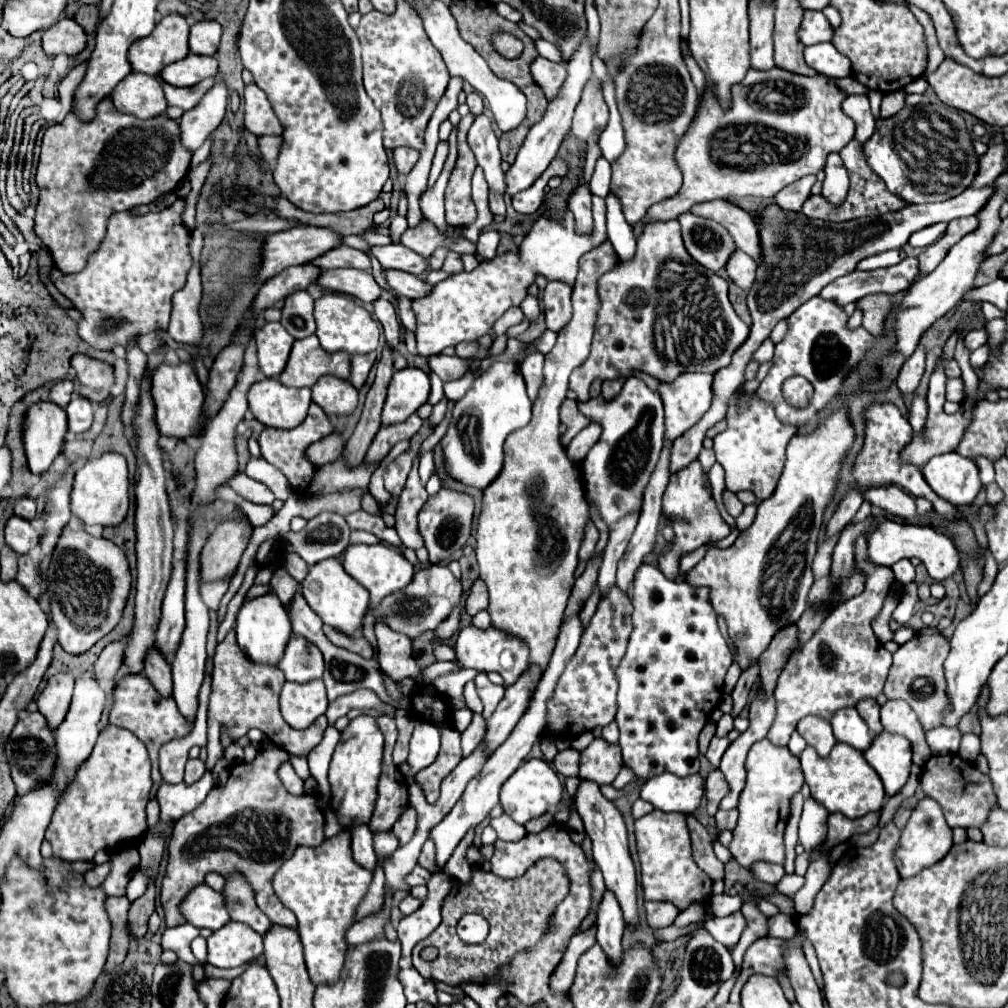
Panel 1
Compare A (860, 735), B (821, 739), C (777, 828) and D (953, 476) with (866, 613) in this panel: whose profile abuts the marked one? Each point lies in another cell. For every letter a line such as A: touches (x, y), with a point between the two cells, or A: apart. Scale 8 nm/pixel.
A: touches (841, 709)
B: touches (814, 715)
C: touches (774, 743)
D: apart

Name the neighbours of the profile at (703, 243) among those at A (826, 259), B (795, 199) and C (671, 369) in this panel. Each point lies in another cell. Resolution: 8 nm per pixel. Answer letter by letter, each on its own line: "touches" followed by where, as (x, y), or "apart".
A: apart
B: apart
C: touches (689, 253)

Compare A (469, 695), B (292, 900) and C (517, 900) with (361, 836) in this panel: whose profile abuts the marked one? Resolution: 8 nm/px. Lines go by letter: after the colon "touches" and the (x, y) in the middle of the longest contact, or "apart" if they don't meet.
A: apart
B: touches (354, 858)
C: apart

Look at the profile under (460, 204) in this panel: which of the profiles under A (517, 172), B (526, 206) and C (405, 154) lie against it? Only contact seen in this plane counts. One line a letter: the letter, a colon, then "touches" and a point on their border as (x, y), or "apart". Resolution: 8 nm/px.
A: apart
B: apart
C: apart

